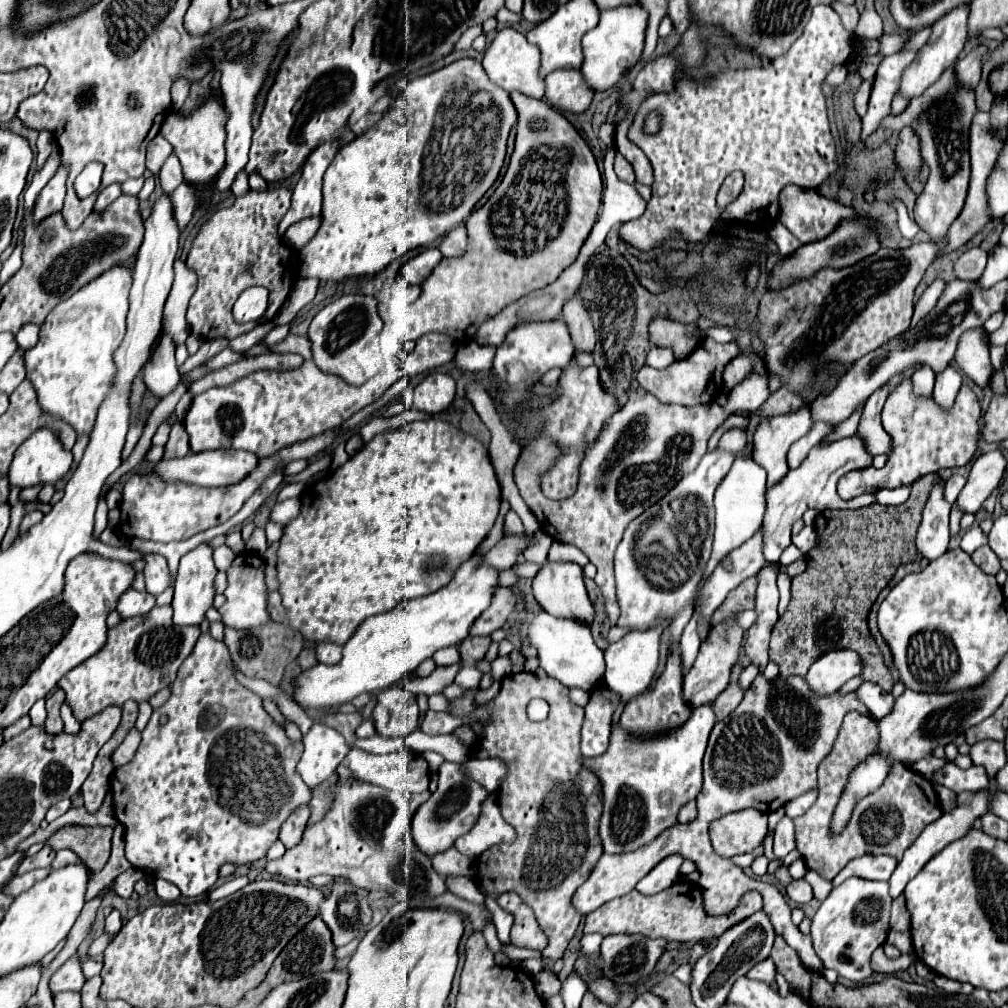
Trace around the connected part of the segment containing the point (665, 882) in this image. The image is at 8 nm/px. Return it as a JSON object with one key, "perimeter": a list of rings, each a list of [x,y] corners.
{"perimeter":[[[670,855],[668,859],[660,861],[644,879],[638,881],[636,891],[644,893],[644,895],[652,895],[652,893],[660,893],[664,889],[668,889],[670,885],[674,885],[674,879],[678,877],[678,869],[682,865],[684,859],[680,859],[680,855]]]}

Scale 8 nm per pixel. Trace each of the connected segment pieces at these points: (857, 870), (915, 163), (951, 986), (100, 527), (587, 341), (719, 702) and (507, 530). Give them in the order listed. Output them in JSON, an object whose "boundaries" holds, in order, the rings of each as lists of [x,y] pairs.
{"boundaries":[[[[864,855],[850,861],[846,869],[832,881],[834,887],[844,883],[848,877],[862,877],[862,879],[872,879],[872,881],[888,881],[892,871],[896,869],[896,859],[890,855]]],[[[910,127],[902,129],[898,133],[900,141],[898,141],[898,147],[896,147],[896,161],[902,169],[910,169],[910,171],[918,171],[920,169],[920,163],[922,163],[922,157],[920,157],[920,145],[918,145],[918,139],[916,135],[910,131]]],[[[934,977],[934,985],[944,989],[946,993],[966,993],[968,995],[968,993],[974,991],[974,987],[968,985],[968,983],[956,983],[956,981],[944,979],[944,977]]],[[[110,487],[102,493],[102,497],[100,497],[100,501],[98,501],[96,527],[94,527],[94,535],[96,535],[96,537],[98,537],[98,535],[104,531],[104,527],[106,527],[106,515],[108,515],[108,509],[106,509],[106,495],[108,495],[108,491],[110,491]]],[[[574,293],[564,303],[562,319],[570,327],[570,333],[572,333],[576,349],[580,349],[580,351],[592,351],[594,343],[596,343],[596,333],[594,333],[592,319],[590,319],[590,315],[588,315],[584,303],[582,303],[580,293]]],[[[728,683],[728,687],[714,701],[714,711],[718,719],[724,719],[726,715],[730,715],[736,709],[736,705],[742,701],[742,697],[744,697],[744,689],[738,683]]],[[[508,511],[508,513],[506,513],[502,533],[504,533],[504,535],[520,535],[520,533],[524,533],[522,521],[520,521],[520,517],[518,517],[515,511]]]]}

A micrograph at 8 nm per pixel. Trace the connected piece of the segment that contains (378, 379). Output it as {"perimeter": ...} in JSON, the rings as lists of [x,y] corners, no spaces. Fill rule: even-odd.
{"perimeter":[[[400,351],[392,369],[382,369],[360,387],[352,387],[336,379],[336,375],[320,373],[312,361],[304,361],[292,371],[256,371],[226,387],[212,387],[196,395],[186,413],[184,427],[190,437],[190,451],[244,449],[258,457],[272,457],[284,447],[336,429],[348,417],[380,399],[400,377],[422,373],[414,355]]]}

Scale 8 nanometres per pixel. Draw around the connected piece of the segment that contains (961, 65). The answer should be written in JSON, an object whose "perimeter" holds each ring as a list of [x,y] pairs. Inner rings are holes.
{"perimeter":[[[978,45],[974,47],[974,51],[970,51],[964,59],[958,59],[956,63],[956,77],[964,87],[976,87],[980,81],[980,61],[986,53],[986,45]]]}

